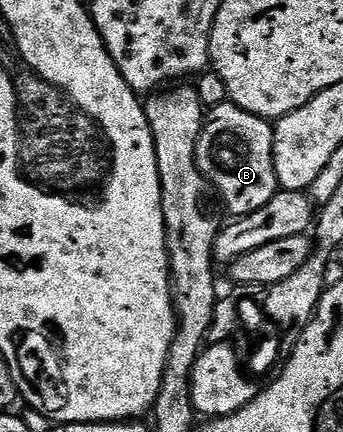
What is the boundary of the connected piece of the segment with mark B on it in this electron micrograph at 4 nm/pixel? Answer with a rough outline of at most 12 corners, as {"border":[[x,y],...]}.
{"border":[[232,102],[209,108],[202,176],[231,216],[280,190],[273,126]]}

